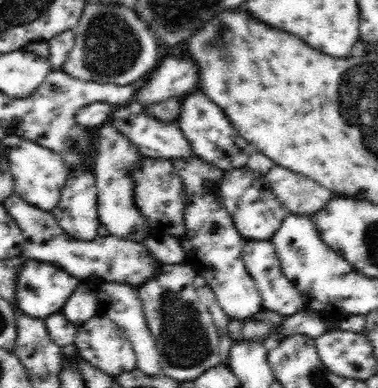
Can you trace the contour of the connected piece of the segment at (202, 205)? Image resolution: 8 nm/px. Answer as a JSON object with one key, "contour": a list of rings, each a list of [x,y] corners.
{"contour":[[[196,155],[172,157],[169,161],[175,175],[181,178],[185,198],[187,198],[187,202],[183,206],[184,227],[182,230],[184,235],[179,239],[185,252],[184,264],[188,265],[198,276],[204,278],[204,282],[212,288],[220,308],[231,319],[244,319],[258,313],[263,308],[260,291],[255,287],[255,282],[248,274],[243,261],[243,248],[248,240],[238,232],[230,211],[220,203],[218,197],[218,186],[224,178],[225,171]]]}

